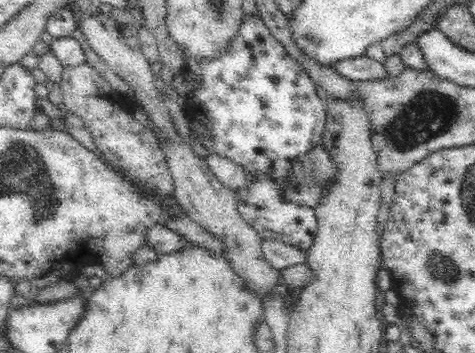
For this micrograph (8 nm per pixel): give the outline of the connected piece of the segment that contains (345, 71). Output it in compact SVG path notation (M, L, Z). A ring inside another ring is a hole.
M365 56L339 60L335 62L333 70L349 81L388 79L383 63Z

